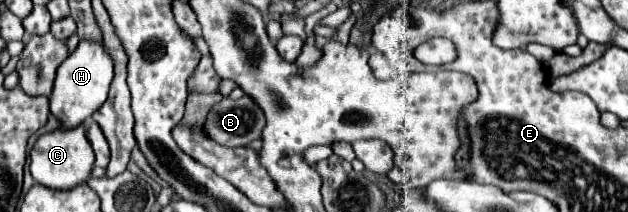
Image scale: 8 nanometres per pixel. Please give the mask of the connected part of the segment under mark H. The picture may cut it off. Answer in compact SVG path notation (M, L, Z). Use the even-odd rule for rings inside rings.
M80 40L78 48L58 66L54 90L50 96L50 112L62 122L64 128L76 128L90 118L106 100L110 82L114 78L114 62L104 42Z

